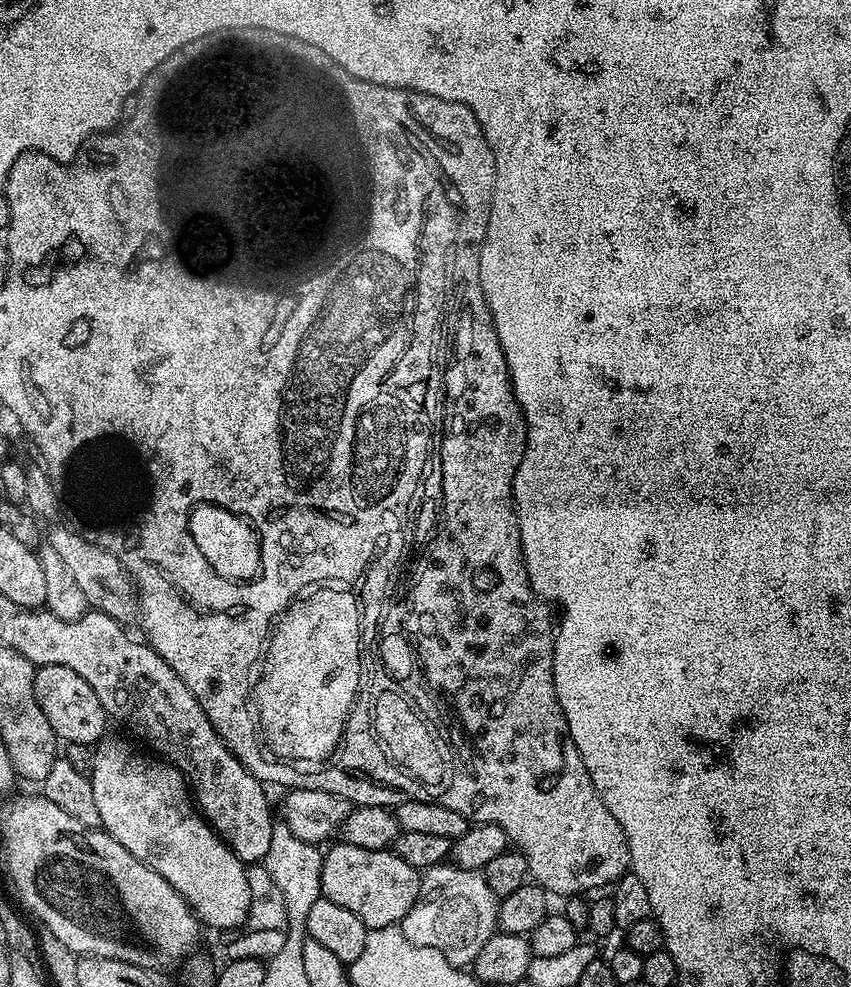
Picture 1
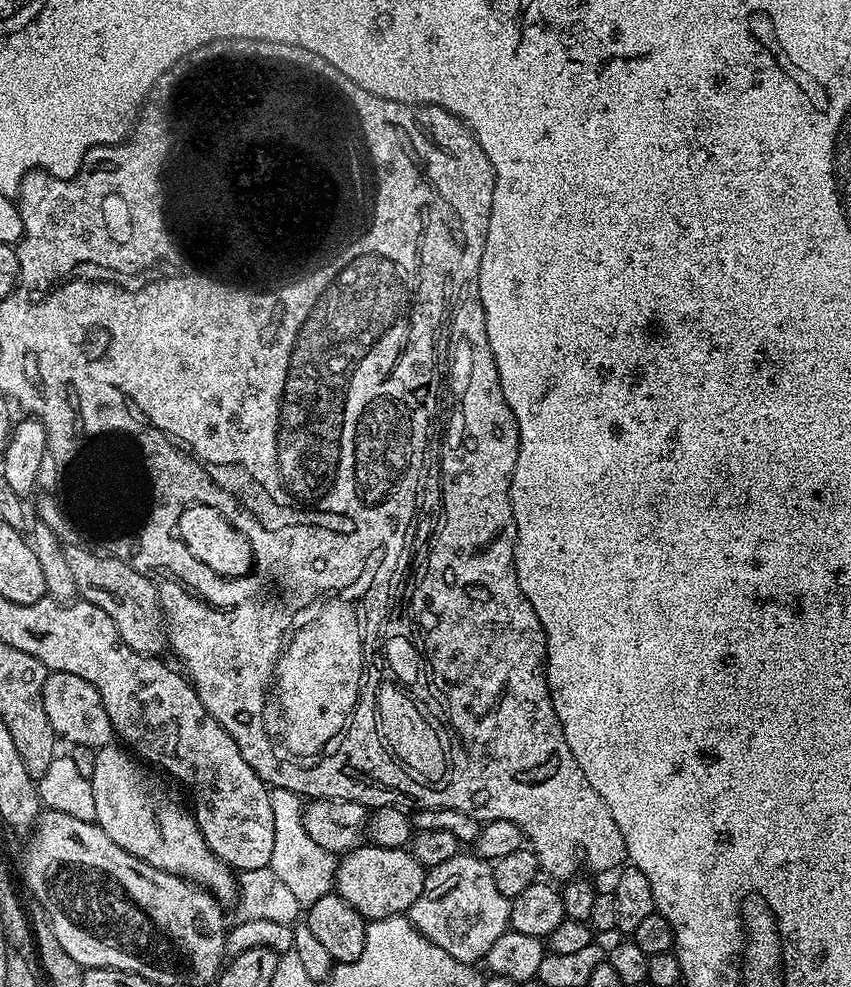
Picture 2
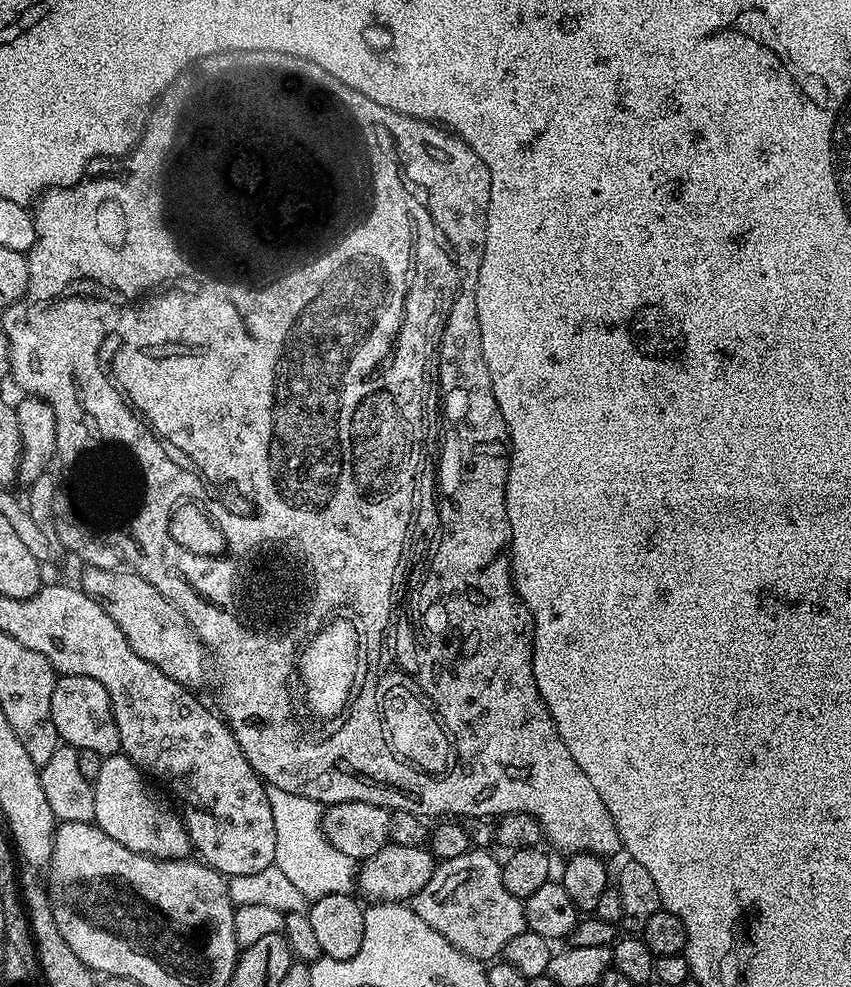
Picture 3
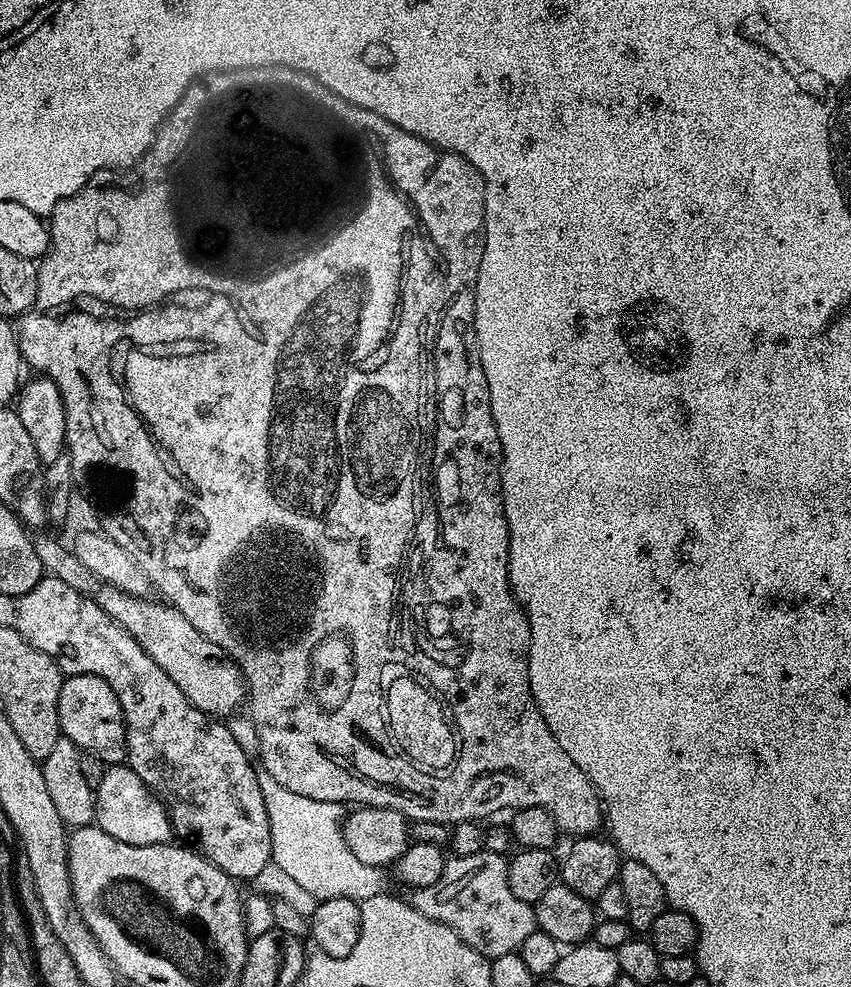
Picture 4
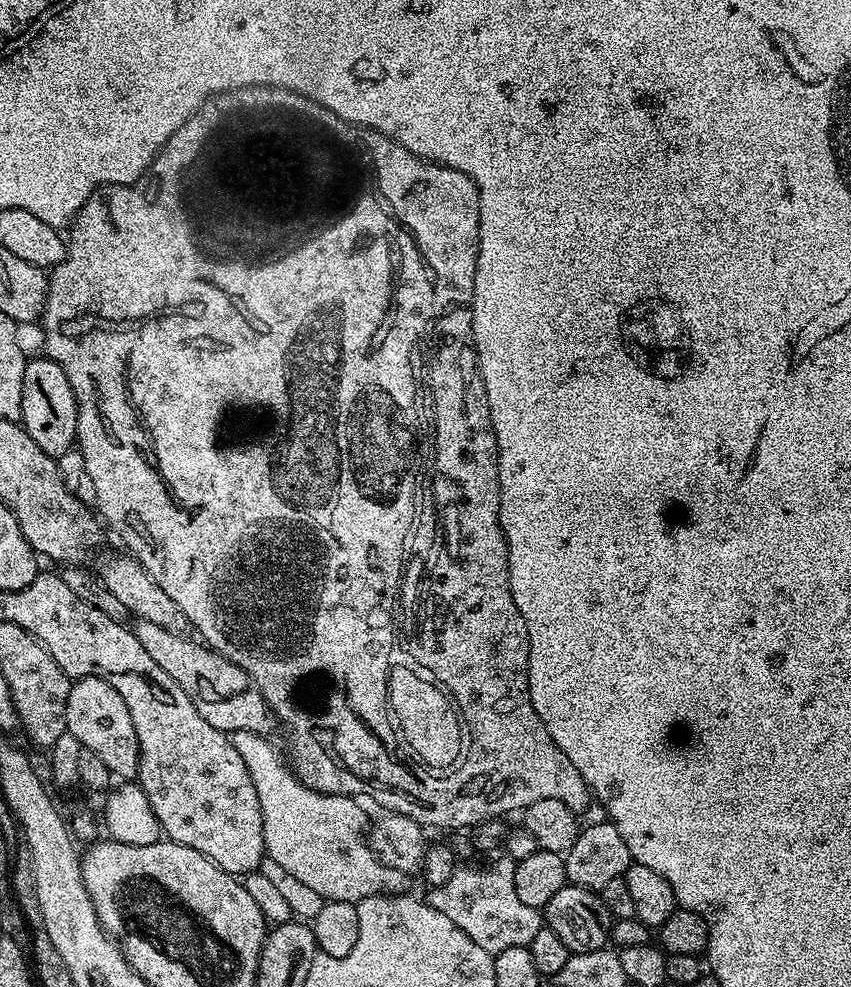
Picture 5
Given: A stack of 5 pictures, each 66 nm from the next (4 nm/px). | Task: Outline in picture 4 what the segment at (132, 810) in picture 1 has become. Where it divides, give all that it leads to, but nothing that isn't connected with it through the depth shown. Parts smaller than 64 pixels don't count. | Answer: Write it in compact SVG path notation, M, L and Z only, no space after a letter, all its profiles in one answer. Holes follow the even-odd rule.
M127 763L105 767L102 782L94 791L95 823L103 832L110 834L110 838L118 838L118 842L126 842L130 846L167 844L173 839L172 820L164 803L143 784Z

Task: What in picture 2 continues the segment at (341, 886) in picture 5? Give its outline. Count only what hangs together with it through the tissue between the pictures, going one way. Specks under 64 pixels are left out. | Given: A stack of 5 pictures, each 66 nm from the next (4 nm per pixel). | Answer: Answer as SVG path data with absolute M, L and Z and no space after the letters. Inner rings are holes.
M276 786L270 792L270 806L274 810L274 854L270 867L289 888L301 906L318 902L318 898L333 891L336 883L337 857L318 846L306 832L302 796L288 786Z

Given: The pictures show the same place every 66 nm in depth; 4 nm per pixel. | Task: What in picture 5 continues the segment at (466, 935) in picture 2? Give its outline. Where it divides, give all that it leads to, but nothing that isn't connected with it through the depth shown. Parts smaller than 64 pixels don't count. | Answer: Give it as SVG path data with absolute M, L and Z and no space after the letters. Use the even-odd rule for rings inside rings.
M508 854L494 861L489 868L457 867L456 872L450 874L450 879L442 882L442 886L427 889L426 902L438 910L438 914L446 914L446 918L450 918L458 930L470 934L470 938L478 942L482 950L495 954L510 950L510 946L527 948L534 934L545 927L545 922L541 909L526 906L526 902L520 901L514 891L515 869L516 861Z

